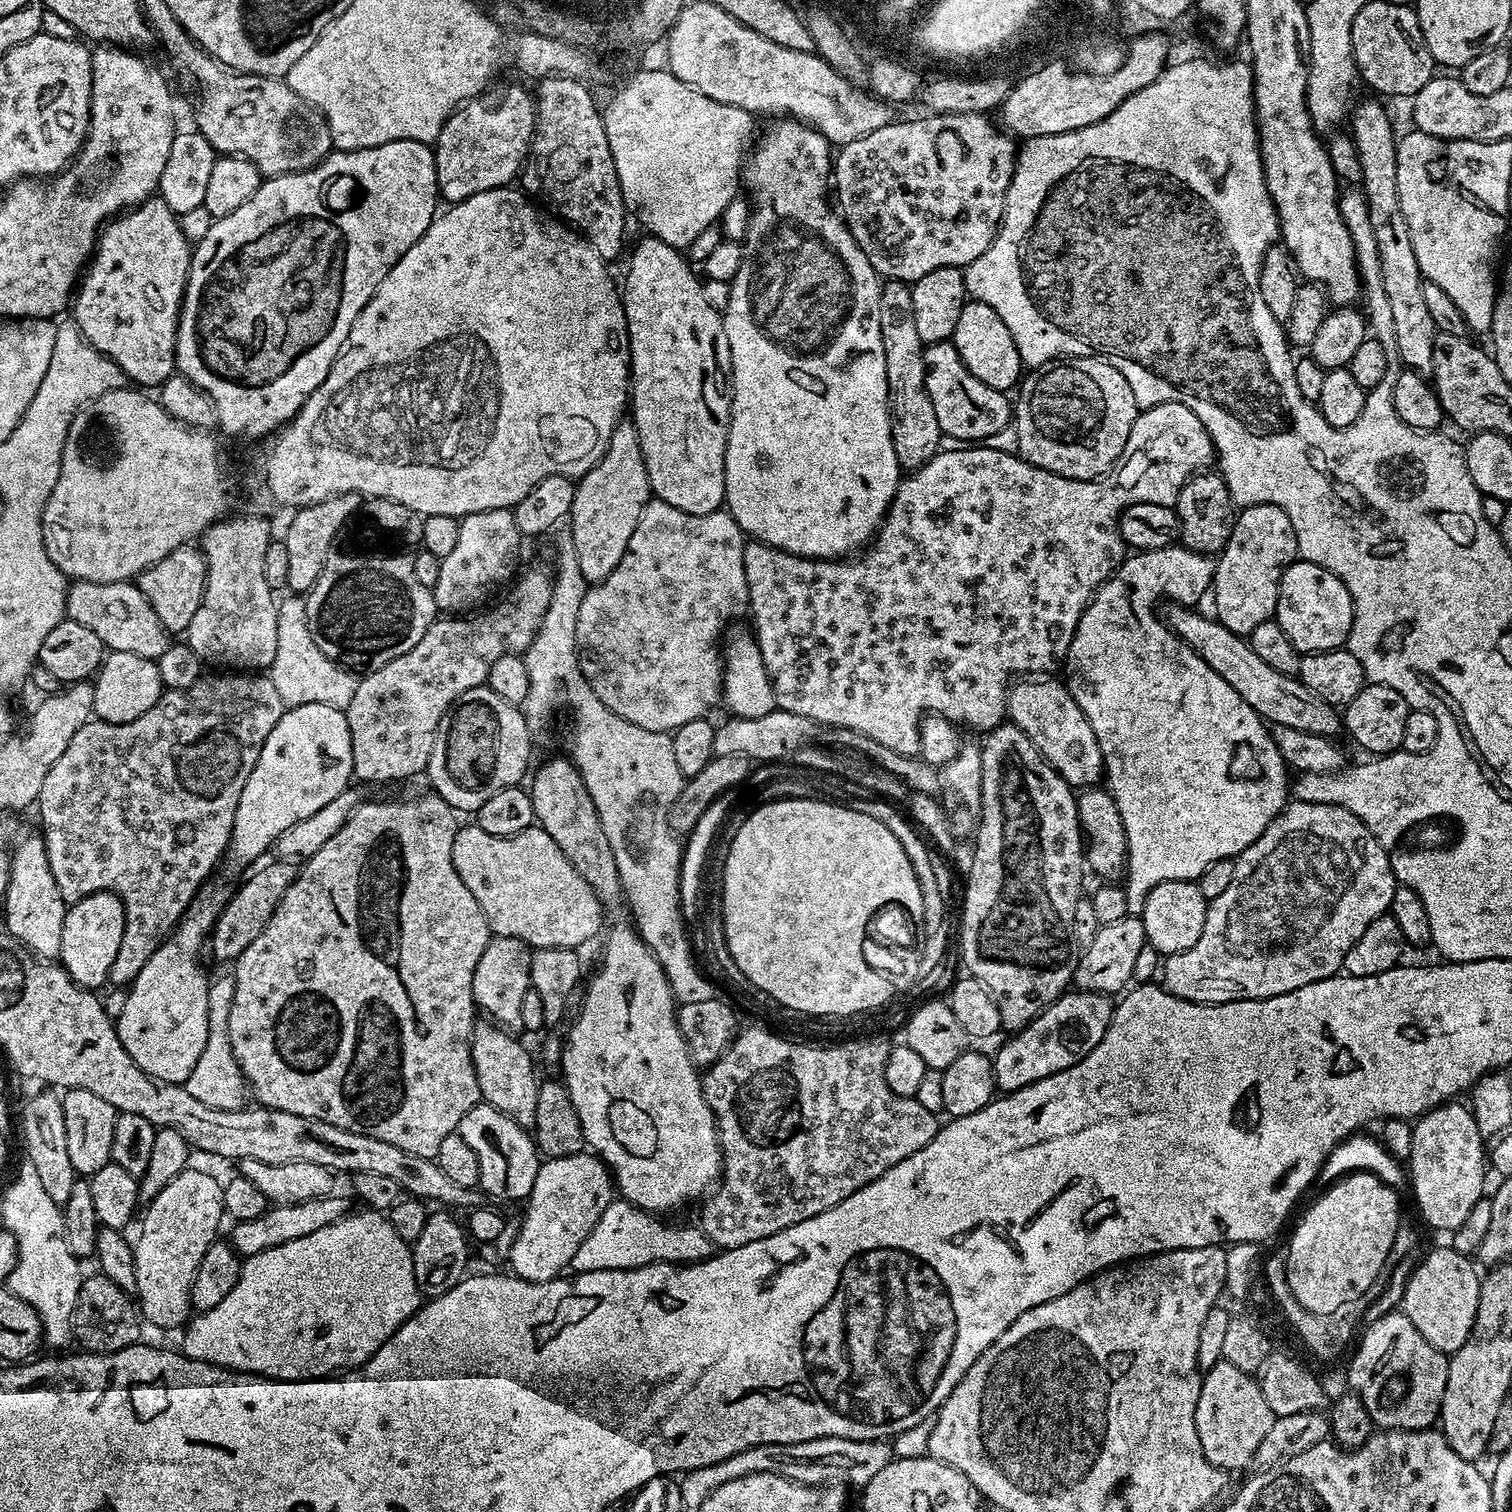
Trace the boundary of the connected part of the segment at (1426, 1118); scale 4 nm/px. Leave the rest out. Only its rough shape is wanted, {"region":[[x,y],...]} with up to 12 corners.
{"region":[[1471,1107],[1412,1124],[1410,1192],[1445,1234],[1485,1195],[1486,1140]]}

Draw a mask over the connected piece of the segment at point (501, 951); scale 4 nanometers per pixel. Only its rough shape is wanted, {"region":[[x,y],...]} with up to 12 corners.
{"region":[[493,935],[474,970],[485,1017],[523,1029],[533,949]]}

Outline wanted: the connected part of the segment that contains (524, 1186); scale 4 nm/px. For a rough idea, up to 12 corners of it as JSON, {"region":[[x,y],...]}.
{"region":[[483,1102],[458,1131],[478,1154],[479,1187],[527,1201],[535,1139]]}

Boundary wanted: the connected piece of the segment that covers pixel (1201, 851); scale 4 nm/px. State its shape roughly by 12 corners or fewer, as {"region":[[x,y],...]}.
{"region":[[1137,551],[1062,665],[1128,839],[1128,910],[1290,800],[1269,725],[1152,607],[1216,560]]}

